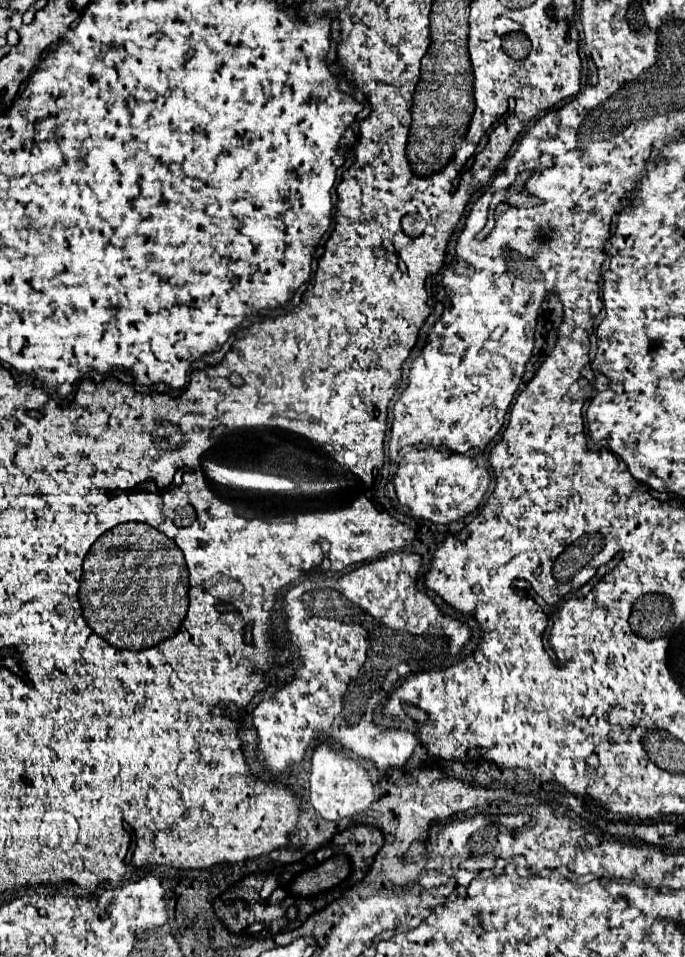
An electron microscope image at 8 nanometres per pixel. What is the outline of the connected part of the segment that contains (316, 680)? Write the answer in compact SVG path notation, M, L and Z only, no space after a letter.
M413 552L387 554L375 562L365 562L359 568L345 572L343 576L327 576L319 580L305 580L285 594L285 628L289 630L289 642L297 648L301 666L295 680L281 686L275 698L257 704L253 710L253 724L259 730L259 758L261 764L281 774L289 764L301 762L305 750L315 740L317 734L339 732L336 741L362 758L369 758L377 764L381 772L389 768L403 766L415 746L417 736L407 730L381 730L371 724L371 700L369 692L375 696L385 696L391 692L393 682L423 668L443 668L447 658L455 658L467 644L471 632L469 626L461 624L439 612L439 608L417 590L417 572L421 558Z

